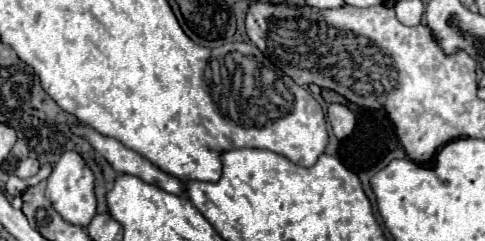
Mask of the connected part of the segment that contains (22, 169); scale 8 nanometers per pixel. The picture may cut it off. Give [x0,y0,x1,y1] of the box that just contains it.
[16,158,40,178]

